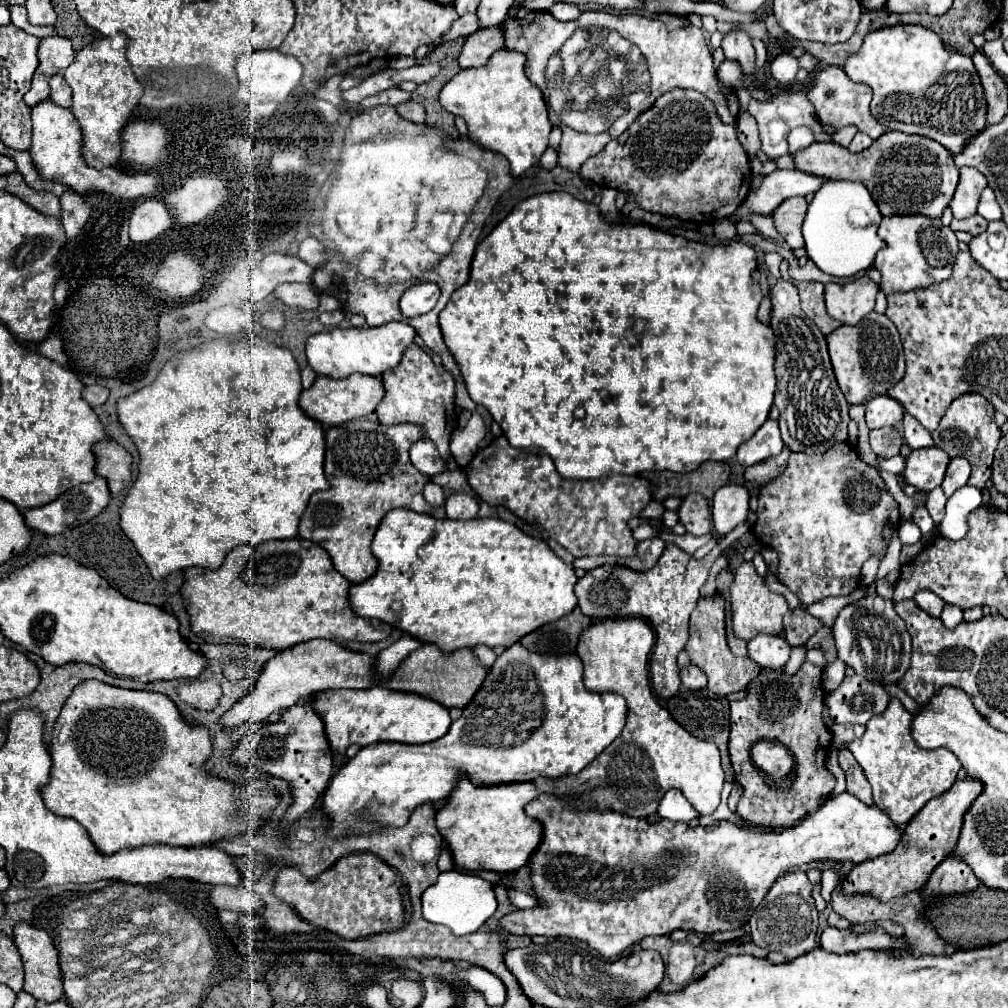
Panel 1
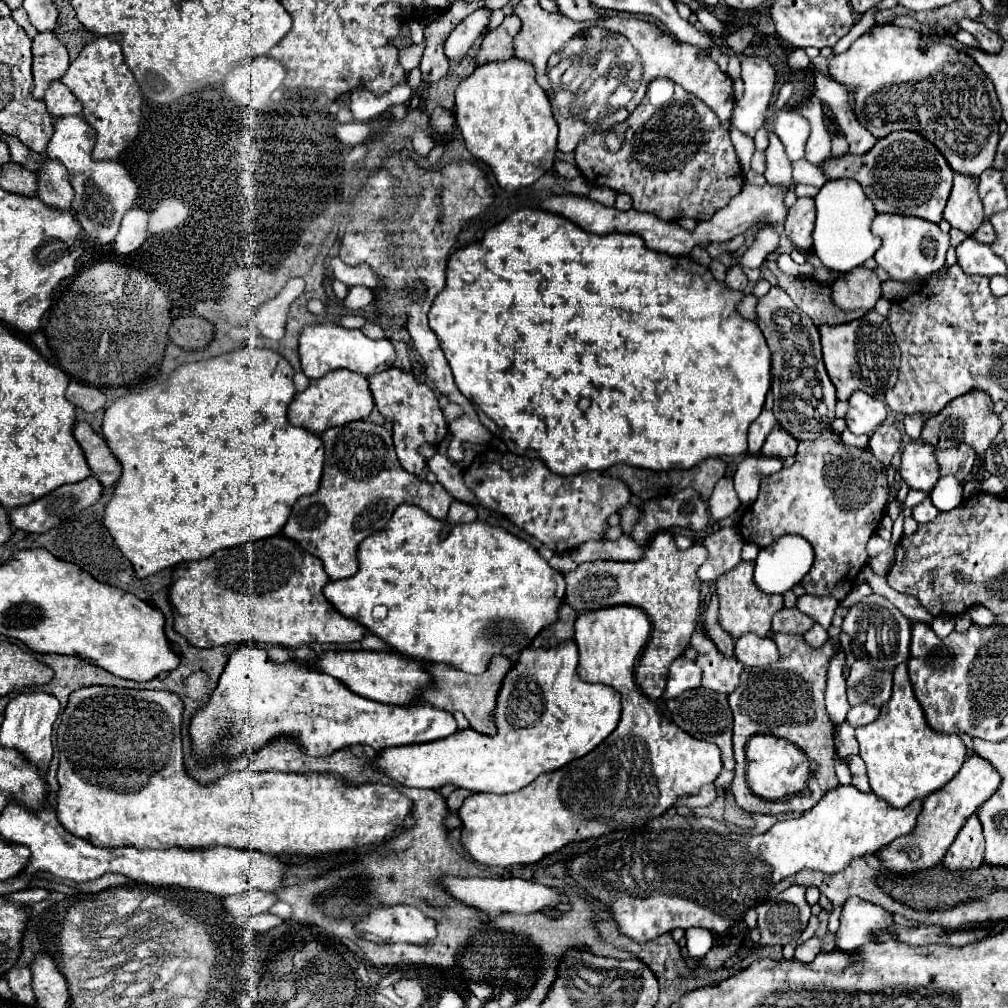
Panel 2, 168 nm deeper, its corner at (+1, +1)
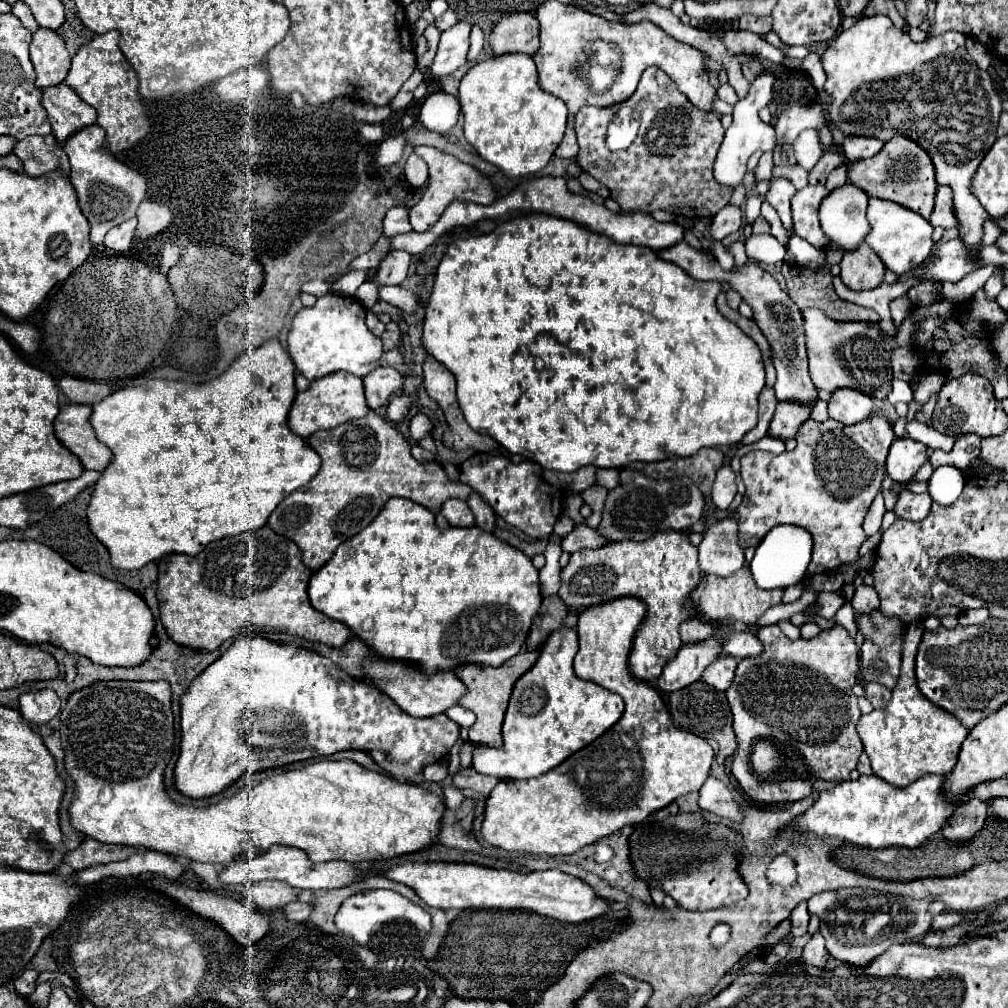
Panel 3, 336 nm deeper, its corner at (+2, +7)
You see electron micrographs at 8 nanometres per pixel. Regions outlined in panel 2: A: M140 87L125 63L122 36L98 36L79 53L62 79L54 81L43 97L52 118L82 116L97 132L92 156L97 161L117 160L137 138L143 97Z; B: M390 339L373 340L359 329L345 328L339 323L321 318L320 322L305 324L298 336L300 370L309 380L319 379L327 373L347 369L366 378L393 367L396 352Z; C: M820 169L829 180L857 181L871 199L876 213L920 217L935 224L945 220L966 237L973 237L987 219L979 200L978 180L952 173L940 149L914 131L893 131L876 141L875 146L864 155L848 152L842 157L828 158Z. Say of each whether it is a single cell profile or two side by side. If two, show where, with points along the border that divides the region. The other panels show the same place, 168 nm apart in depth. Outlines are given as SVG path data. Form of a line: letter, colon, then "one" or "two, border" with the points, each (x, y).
A: two, border (60, 79), (81, 103), (82, 115)
B: one
C: two, border (954, 174), (952, 176), (950, 192), (942, 209), (941, 216), (943, 219)

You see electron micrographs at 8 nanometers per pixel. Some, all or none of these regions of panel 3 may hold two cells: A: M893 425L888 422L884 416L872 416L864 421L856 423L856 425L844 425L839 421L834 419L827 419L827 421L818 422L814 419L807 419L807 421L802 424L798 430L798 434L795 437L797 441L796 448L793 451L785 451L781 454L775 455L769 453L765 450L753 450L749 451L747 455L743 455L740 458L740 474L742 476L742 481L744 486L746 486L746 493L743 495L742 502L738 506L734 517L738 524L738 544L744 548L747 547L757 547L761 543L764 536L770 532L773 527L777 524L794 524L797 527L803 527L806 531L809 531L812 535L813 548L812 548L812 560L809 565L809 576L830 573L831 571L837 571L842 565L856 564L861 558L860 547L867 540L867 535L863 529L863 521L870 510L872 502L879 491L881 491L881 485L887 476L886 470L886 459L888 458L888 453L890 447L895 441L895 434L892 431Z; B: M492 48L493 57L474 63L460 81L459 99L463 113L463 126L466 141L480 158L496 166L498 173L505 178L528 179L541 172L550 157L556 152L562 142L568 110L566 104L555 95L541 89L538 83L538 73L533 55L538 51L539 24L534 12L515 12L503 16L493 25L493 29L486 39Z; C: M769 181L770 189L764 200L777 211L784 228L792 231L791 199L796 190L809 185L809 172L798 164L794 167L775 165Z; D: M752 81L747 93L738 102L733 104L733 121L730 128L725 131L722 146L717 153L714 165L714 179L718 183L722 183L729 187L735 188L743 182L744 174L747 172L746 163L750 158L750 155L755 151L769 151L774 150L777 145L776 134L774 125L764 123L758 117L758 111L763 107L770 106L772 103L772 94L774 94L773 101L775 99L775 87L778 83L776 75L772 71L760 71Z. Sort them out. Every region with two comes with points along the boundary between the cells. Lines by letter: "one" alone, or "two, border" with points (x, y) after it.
A: one
B: two, border (494, 56), (510, 52), (521, 52), (532, 56)
C: two, border (771, 177), (784, 176), (796, 189)
D: one

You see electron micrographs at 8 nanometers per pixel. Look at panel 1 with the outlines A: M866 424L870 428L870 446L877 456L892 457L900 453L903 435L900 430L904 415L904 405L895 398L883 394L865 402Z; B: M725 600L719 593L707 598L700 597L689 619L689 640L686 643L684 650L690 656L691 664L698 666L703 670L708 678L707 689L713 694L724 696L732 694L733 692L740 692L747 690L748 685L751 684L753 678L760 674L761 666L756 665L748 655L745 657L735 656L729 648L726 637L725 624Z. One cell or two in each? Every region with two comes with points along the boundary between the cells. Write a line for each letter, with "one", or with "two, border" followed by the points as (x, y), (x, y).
A: two, border (899, 428), (896, 426), (883, 426), (870, 430)
B: one

